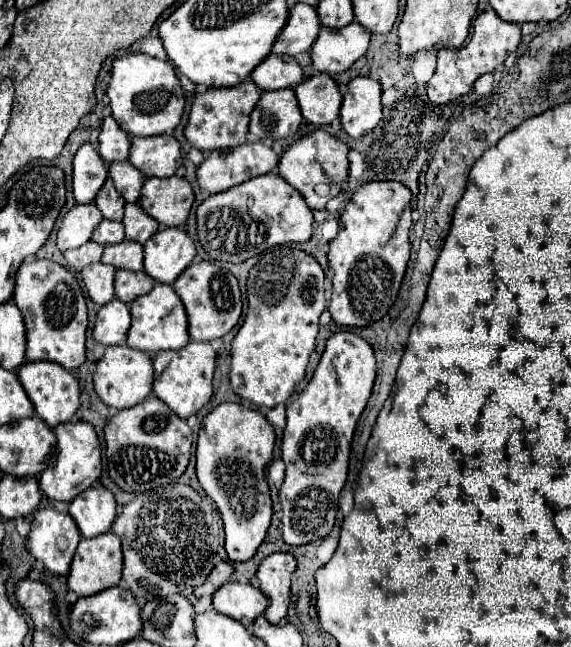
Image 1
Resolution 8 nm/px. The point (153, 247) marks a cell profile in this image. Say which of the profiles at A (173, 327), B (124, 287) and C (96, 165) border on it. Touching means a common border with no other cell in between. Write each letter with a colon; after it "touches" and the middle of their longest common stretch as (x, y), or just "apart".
A: touches (163, 283)
B: touches (148, 275)
C: apart

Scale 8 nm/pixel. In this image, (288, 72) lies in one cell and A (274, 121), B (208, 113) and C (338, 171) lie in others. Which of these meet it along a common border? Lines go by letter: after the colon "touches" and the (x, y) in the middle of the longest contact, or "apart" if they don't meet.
A: touches (278, 88)
B: touches (255, 83)
C: apart

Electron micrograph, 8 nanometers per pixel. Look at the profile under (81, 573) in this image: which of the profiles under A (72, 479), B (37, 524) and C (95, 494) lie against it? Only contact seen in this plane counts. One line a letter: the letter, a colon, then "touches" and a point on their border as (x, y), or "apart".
A: apart
B: touches (73, 557)
C: touches (95, 536)

